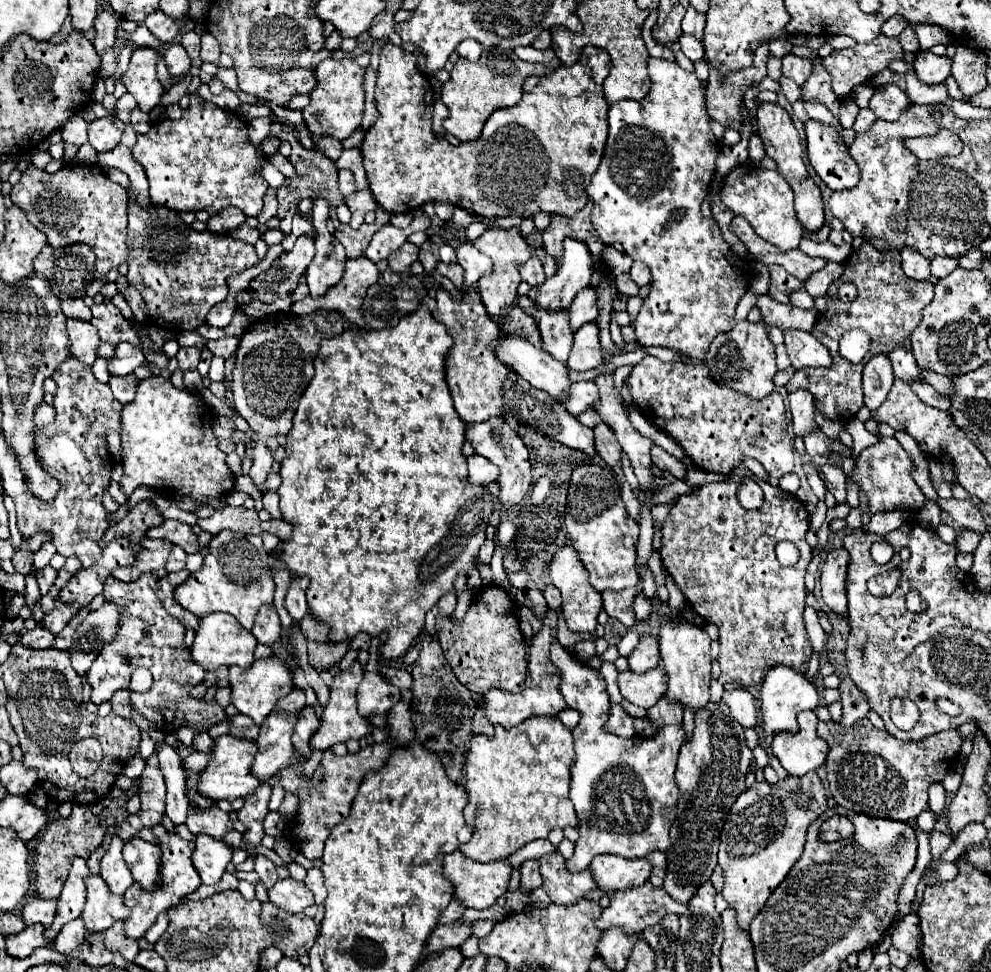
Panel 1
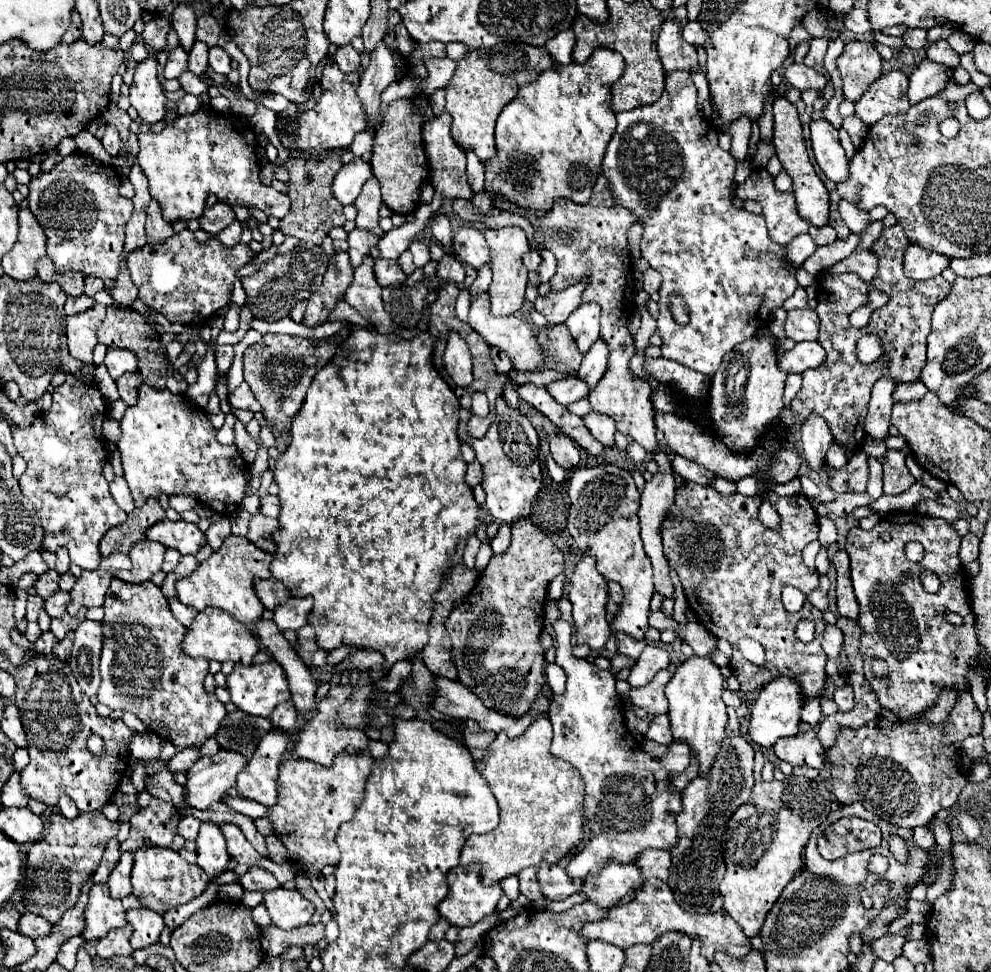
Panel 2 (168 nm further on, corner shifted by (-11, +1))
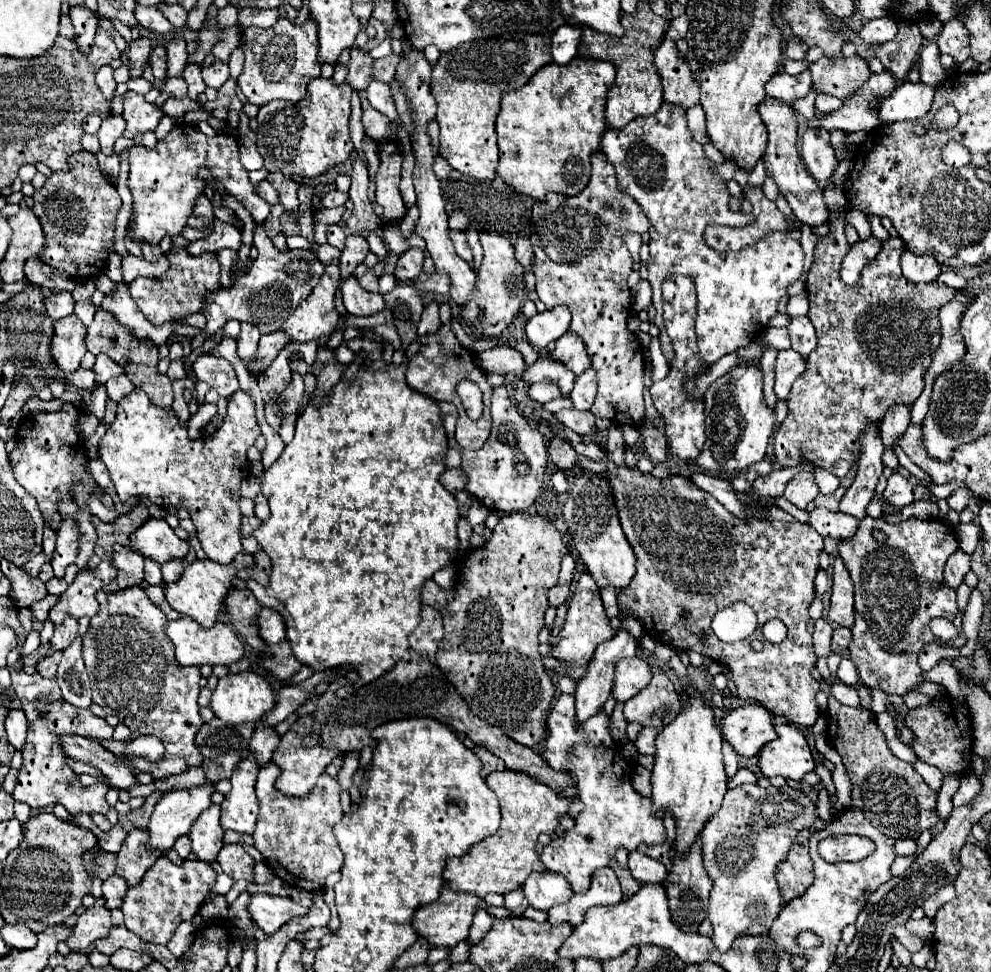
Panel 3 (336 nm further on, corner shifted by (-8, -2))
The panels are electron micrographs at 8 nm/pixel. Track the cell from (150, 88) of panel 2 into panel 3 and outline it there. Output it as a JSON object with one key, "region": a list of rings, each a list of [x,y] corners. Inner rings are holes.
{"region":[[[127,91],[123,95],[123,119],[127,121],[127,129],[123,137],[135,139],[141,133],[155,131],[157,123],[165,115],[161,109],[157,109],[153,103],[147,103],[143,95],[137,95],[133,91]]]}

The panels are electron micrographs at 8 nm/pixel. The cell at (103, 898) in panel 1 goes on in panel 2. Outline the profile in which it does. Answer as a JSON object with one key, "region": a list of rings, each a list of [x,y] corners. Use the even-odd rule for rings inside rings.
{"region":[[[94,884],[90,890],[90,900],[86,906],[86,940],[98,940],[108,934],[112,928],[124,928],[126,910],[122,900],[114,900],[108,892],[108,884]]]}

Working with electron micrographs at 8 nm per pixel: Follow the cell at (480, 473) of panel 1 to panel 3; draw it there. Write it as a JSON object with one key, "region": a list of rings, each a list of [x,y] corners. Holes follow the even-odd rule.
{"region":[[[447,469],[447,471],[443,471],[443,475],[441,475],[441,483],[443,483],[443,487],[449,491],[449,493],[459,493],[459,491],[463,491],[465,489],[465,485],[467,485],[467,475],[463,475],[461,473],[461,469]]]}

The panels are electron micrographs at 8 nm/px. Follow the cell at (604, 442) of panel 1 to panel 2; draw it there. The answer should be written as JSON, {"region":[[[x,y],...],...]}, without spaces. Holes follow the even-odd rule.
{"region":[[[590,412],[588,416],[584,416],[584,424],[586,424],[588,430],[592,432],[592,436],[594,436],[596,440],[600,440],[604,446],[608,446],[608,448],[614,446],[616,424],[614,424],[614,420],[612,420],[610,416]]]}

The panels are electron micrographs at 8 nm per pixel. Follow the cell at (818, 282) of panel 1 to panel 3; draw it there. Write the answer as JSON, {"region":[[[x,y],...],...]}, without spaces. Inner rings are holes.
{"region":[[[869,237],[867,241],[857,241],[851,251],[845,255],[843,259],[843,267],[841,267],[841,279],[845,279],[847,285],[855,285],[859,281],[859,273],[861,269],[873,261],[877,257],[877,253],[881,251],[881,241],[875,237]]]}

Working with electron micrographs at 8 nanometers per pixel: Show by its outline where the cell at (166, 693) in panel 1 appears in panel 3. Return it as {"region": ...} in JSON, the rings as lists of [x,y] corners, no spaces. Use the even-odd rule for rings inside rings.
{"region":[[[131,587],[117,593],[97,593],[99,601],[99,613],[91,619],[87,633],[83,635],[83,663],[89,673],[91,691],[93,691],[93,703],[103,707],[109,715],[115,715],[119,723],[129,727],[131,735],[127,741],[133,741],[141,735],[155,735],[163,745],[165,753],[157,763],[137,761],[133,759],[133,767],[137,771],[149,773],[153,779],[163,779],[169,775],[177,775],[187,771],[189,767],[201,765],[201,753],[195,747],[193,739],[197,731],[203,725],[203,719],[199,715],[197,695],[199,695],[199,667],[181,667],[175,661],[173,643],[167,639],[163,625],[167,621],[165,613],[149,601],[145,591],[141,587]]]}

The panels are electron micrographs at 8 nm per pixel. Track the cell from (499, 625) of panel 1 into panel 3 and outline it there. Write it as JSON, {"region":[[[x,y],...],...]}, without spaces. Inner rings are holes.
{"region":[[[509,513],[501,517],[483,547],[467,551],[457,561],[455,585],[451,589],[443,589],[433,579],[427,579],[421,589],[421,603],[435,607],[445,621],[445,637],[435,653],[435,663],[447,673],[473,715],[499,727],[509,739],[525,747],[535,747],[545,739],[547,713],[555,699],[555,685],[539,657],[537,633],[543,627],[543,617],[549,607],[547,591],[559,581],[559,563],[565,553],[561,533],[553,523],[541,515]]]}

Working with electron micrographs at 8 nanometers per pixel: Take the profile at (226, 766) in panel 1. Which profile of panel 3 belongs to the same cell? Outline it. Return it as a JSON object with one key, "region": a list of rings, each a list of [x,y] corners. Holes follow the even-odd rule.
{"region":[[[205,783],[203,787],[191,787],[191,789],[183,789],[183,791],[165,793],[149,819],[149,827],[147,827],[149,829],[149,843],[147,843],[149,851],[159,851],[161,855],[171,851],[177,837],[187,835],[191,825],[195,823],[195,819],[201,815],[201,811],[205,811],[211,805],[213,791],[215,791],[213,783]]]}

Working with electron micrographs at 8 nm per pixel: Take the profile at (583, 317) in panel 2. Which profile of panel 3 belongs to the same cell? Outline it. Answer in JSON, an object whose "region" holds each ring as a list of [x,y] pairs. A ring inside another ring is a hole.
{"region":[[[565,333],[563,337],[559,337],[555,351],[549,353],[549,357],[563,363],[565,367],[569,367],[575,375],[581,375],[591,365],[591,359],[587,355],[583,341],[573,333]]]}

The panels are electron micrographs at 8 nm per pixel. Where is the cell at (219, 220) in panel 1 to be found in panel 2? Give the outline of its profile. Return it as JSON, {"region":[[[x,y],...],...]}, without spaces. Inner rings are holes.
{"region":[[[216,202],[212,208],[206,208],[204,214],[200,216],[202,230],[206,230],[210,234],[220,234],[234,220],[236,220],[236,214],[234,214],[232,206],[224,204],[224,202]]]}

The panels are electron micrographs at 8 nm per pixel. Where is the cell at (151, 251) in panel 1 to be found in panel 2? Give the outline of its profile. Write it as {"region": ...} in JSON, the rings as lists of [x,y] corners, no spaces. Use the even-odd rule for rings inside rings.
{"region":[[[182,230],[182,236],[172,236],[164,240],[162,244],[144,244],[142,248],[136,248],[128,256],[128,270],[130,276],[140,290],[140,300],[152,308],[156,308],[160,314],[164,314],[170,322],[184,322],[184,324],[208,324],[208,320],[216,310],[224,308],[232,296],[232,286],[236,282],[236,272],[248,264],[254,258],[254,252],[248,244],[238,244],[232,248],[226,248],[216,238],[208,238],[206,242],[200,242],[192,230]]]}

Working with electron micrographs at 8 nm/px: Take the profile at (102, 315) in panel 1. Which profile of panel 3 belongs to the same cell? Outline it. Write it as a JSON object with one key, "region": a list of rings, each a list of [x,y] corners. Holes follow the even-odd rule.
{"region":[[[97,311],[93,323],[87,327],[87,337],[85,337],[85,345],[93,355],[105,353],[109,355],[117,365],[123,367],[125,375],[131,379],[131,383],[145,391],[149,401],[157,407],[171,407],[173,403],[173,389],[171,389],[171,381],[167,375],[159,375],[157,373],[157,345],[149,339],[137,339],[131,335],[129,329],[121,327],[113,315],[105,313],[105,311]]]}

